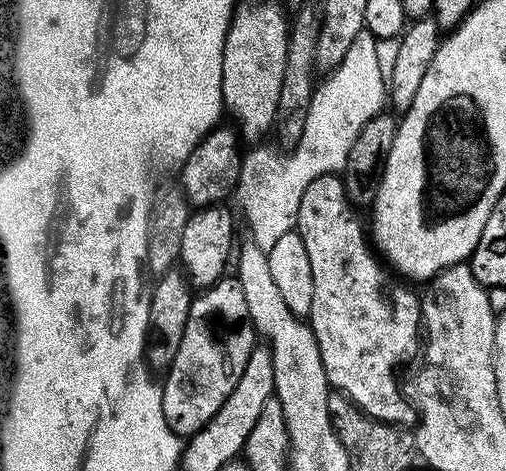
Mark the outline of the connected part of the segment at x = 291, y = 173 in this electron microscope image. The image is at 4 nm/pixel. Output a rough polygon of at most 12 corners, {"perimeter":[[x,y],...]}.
{"perimeter":[[362,30],[315,86],[291,151],[245,152],[234,197],[251,242],[295,228],[304,190],[341,172],[387,106]]}

